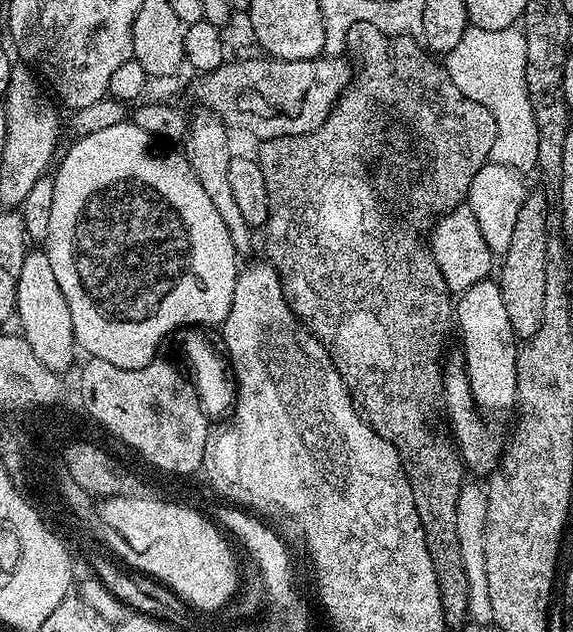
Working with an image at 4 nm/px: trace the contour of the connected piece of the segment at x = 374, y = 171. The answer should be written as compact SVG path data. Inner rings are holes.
M352 23L345 35L348 50L357 51L361 64L356 64L353 80L331 109L327 121L319 125L311 133L292 135L291 137L275 137L262 139L256 144L255 158L259 169L263 169L263 181L267 181L269 194L269 220L265 223L264 258L277 270L281 279L281 287L285 291L285 299L290 309L295 312L305 330L310 331L325 347L325 351L333 359L335 369L343 377L349 390L349 396L361 416L379 437L383 437L399 453L401 468L409 478L409 484L415 497L415 509L419 513L419 521L423 525L423 537L427 541L427 553L431 553L431 561L437 570L437 580L441 590L441 605L446 616L465 615L469 610L469 586L467 573L463 569L463 555L459 549L459 529L457 528L457 502L459 493L467 479L467 471L461 462L461 456L448 442L440 443L433 427L429 424L428 407L438 402L441 395L441 377L443 374L443 356L446 354L445 342L449 339L449 330L455 327L455 303L451 292L443 281L443 273L439 273L439 265L435 265L433 254L429 251L423 232L431 221L454 211L466 202L471 181L475 181L475 173L484 163L490 162L491 145L495 145L497 126L495 117L479 101L471 101L451 81L449 70L445 68L416 38L408 35L388 35L370 23Z

